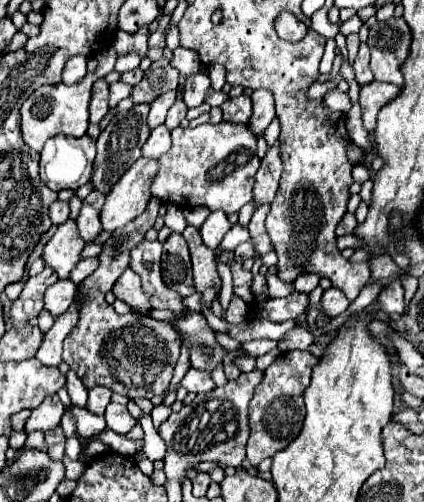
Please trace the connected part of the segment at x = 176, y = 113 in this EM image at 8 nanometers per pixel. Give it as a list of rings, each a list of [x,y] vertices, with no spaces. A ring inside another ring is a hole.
[[[180,78],[178,80],[178,88],[176,88],[176,102],[170,106],[170,110],[168,110],[168,116],[166,116],[166,126],[170,126],[170,130],[174,130],[178,124],[180,124],[180,120],[182,118],[186,118],[186,104],[184,104],[184,100],[182,100],[182,88],[184,88],[184,80]]]

